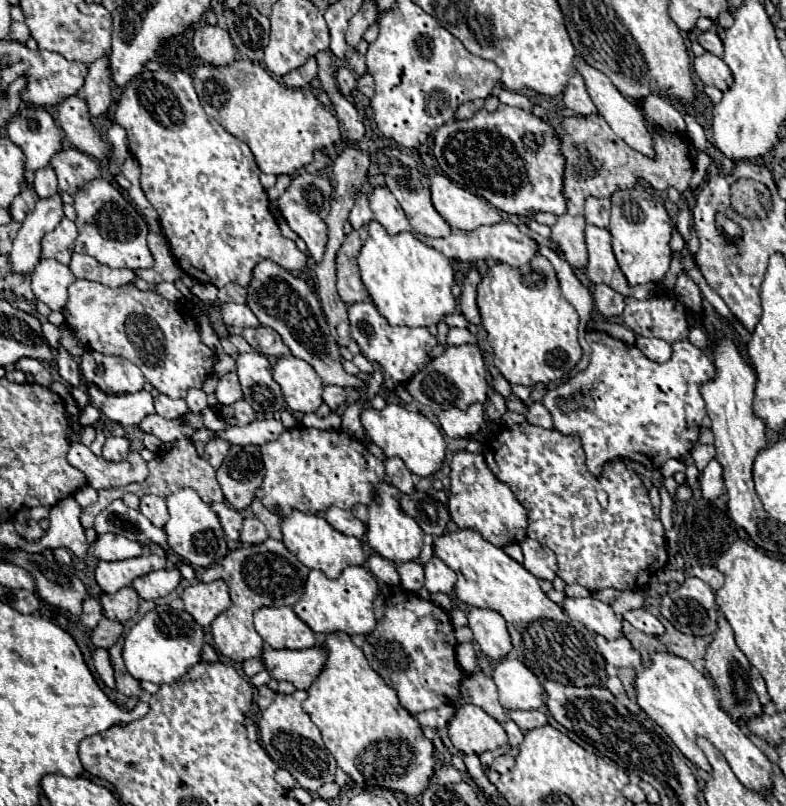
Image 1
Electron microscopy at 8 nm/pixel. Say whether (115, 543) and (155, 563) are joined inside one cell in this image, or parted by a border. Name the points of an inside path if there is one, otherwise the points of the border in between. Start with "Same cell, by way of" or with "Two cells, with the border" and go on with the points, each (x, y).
Two cells, with the border (99, 559), (106, 560), (109, 562), (128, 560), (129, 558), (138, 558), (146, 552)

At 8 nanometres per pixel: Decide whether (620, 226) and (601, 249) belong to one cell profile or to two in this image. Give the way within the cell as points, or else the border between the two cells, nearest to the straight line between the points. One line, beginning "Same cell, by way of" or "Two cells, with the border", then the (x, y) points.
Two cells, with the border (608, 229), (612, 236), (612, 249), (619, 263), (619, 268), (627, 277), (629, 284), (633, 286), (648, 283), (659, 284)

